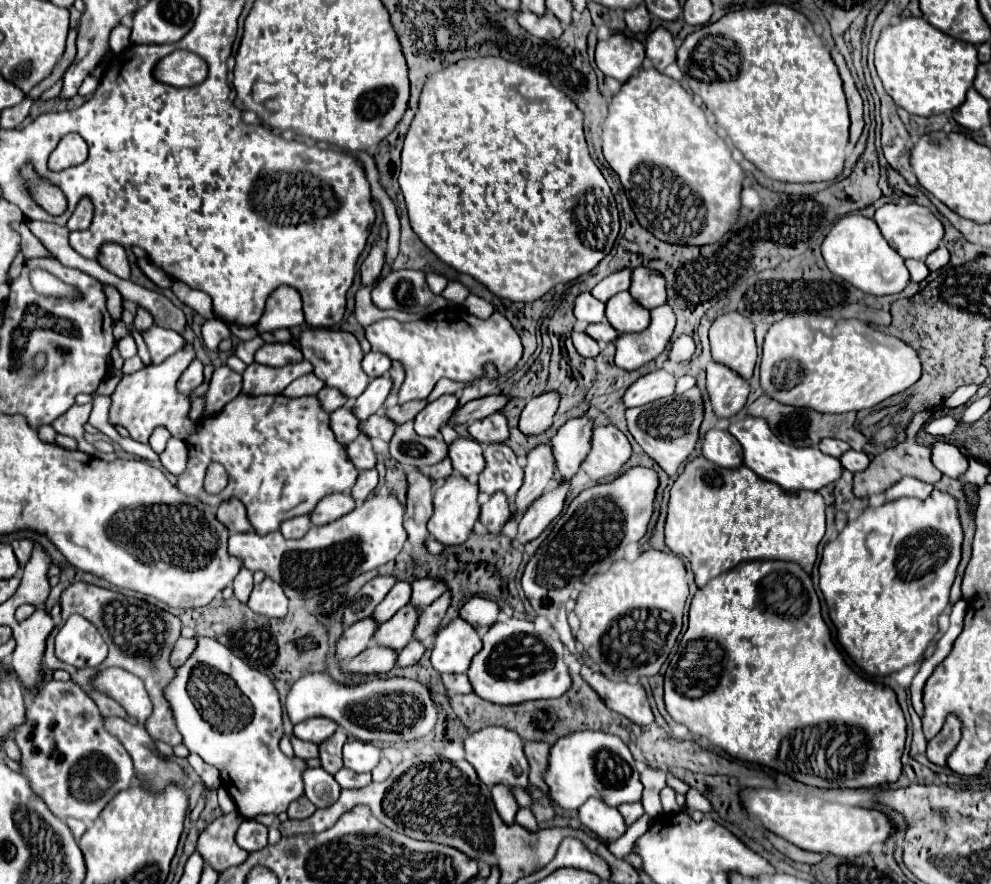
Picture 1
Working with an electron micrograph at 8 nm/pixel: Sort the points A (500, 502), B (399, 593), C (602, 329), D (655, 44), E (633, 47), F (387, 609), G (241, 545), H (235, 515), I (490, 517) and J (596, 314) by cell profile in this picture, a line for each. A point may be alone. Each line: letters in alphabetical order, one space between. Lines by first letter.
A I
B F
C
D
E
G
H
J

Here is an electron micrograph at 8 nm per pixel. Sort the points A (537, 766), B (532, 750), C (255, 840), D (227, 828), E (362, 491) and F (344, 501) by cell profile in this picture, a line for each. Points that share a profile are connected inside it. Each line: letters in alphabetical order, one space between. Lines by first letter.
A B
C
D
E
F

